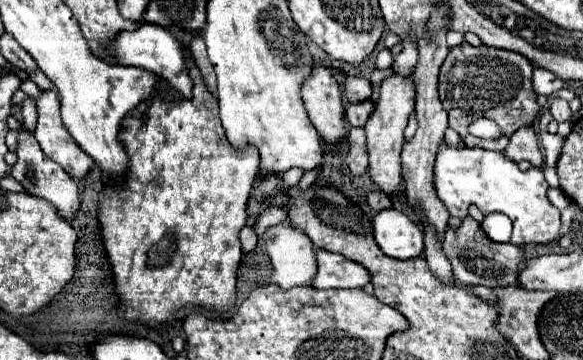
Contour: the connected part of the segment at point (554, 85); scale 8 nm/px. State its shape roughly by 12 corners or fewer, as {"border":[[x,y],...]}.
{"border":[[535,68],[533,90],[553,96],[565,82],[553,72]]}

